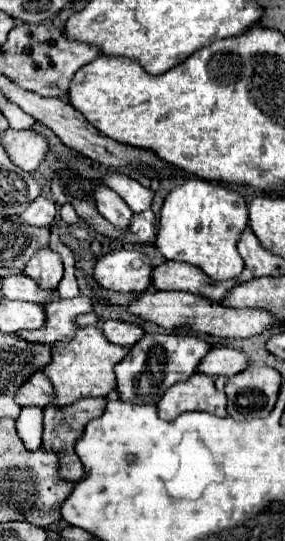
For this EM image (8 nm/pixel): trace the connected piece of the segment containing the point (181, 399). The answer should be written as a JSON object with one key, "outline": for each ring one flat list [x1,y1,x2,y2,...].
{"outline":[[195,372,189,380,171,386,165,396,159,400,157,410,163,420,173,420,187,410,203,410,215,416,227,416,225,412,225,392,217,390,213,378,201,372]]}

